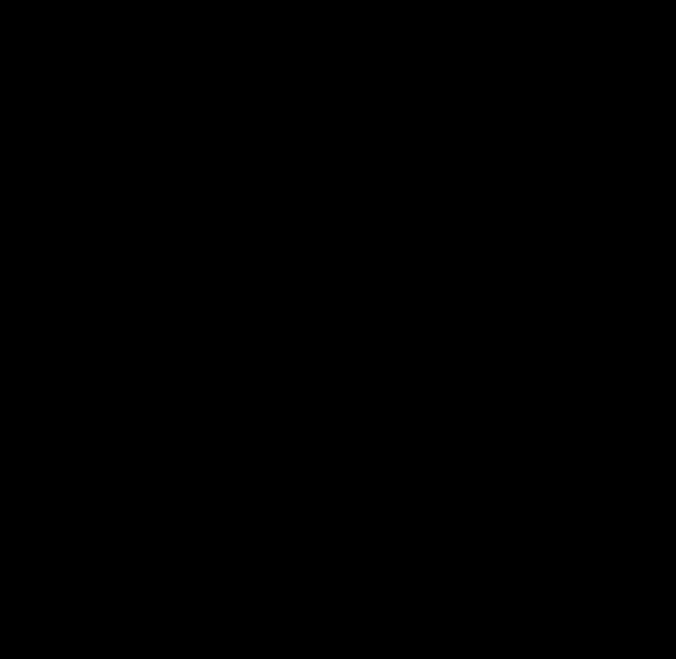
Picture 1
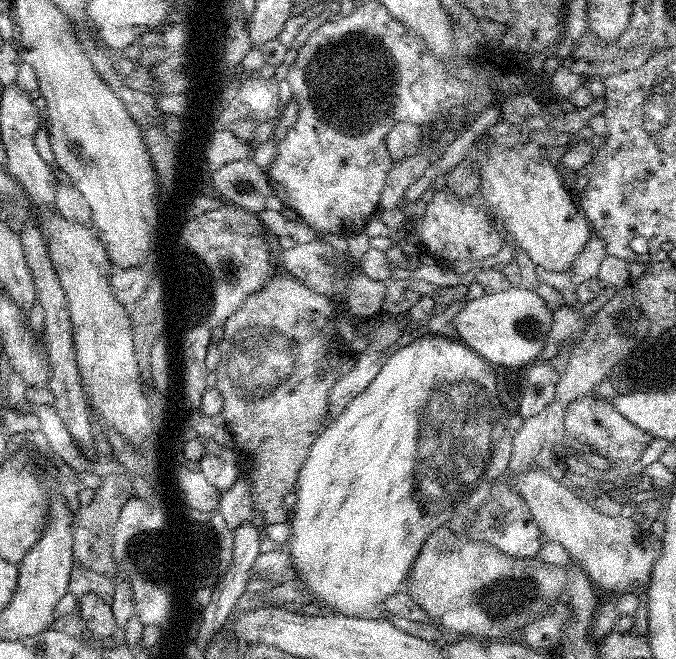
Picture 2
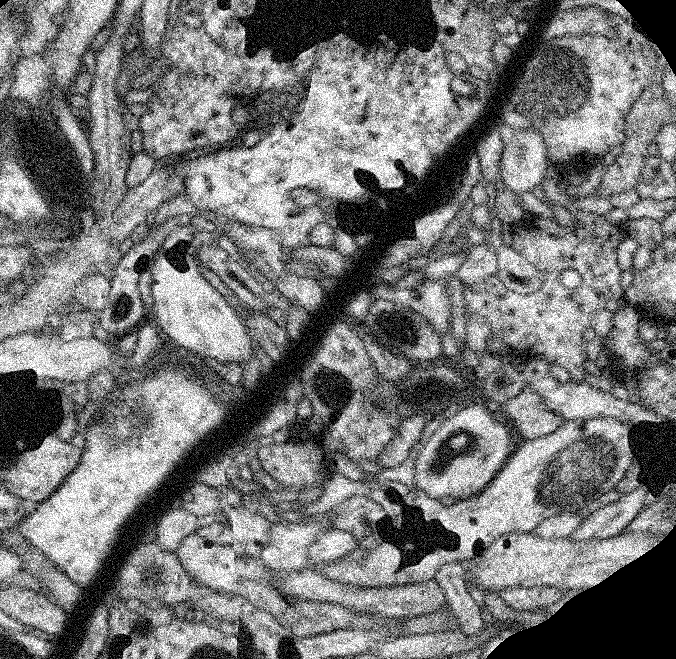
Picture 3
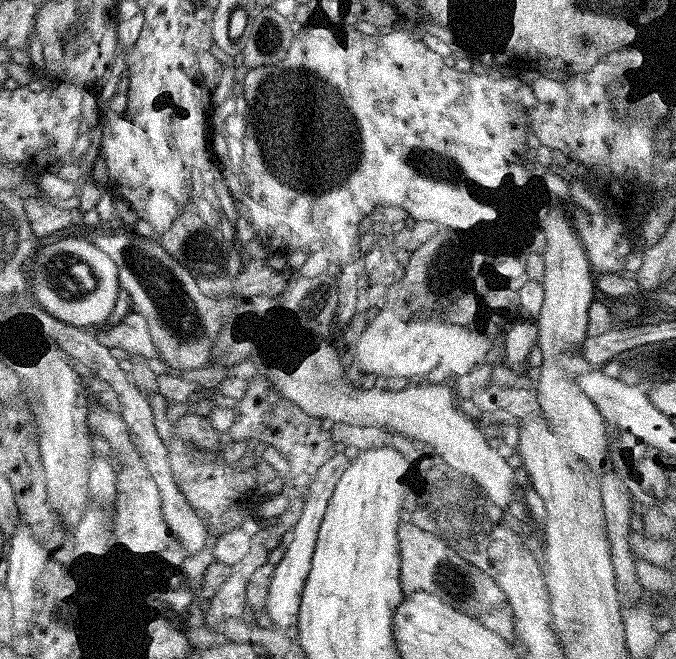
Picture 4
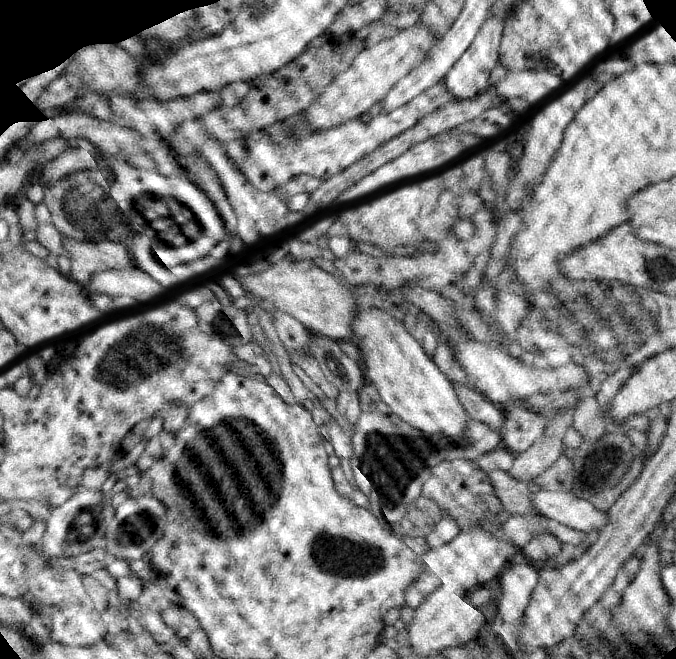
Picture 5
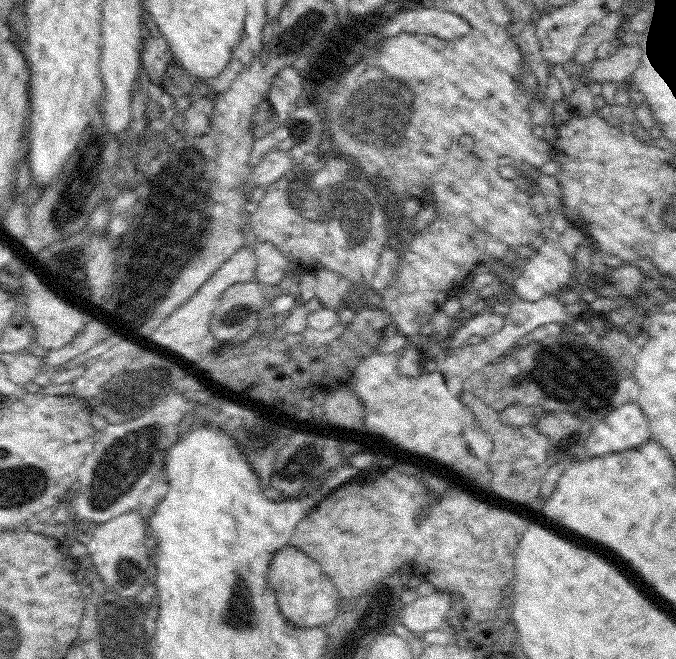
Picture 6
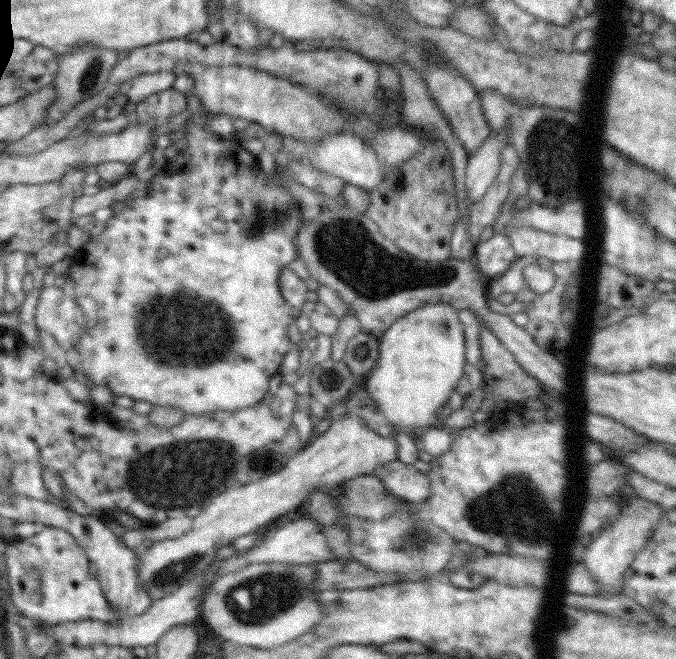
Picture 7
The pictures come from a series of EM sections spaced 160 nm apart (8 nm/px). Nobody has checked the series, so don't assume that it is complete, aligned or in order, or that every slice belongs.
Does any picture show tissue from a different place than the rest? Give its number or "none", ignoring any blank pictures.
6

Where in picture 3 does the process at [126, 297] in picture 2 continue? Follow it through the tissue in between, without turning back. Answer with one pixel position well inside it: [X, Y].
[450, 577]

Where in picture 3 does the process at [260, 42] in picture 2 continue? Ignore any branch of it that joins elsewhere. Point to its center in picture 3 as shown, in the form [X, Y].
[525, 159]

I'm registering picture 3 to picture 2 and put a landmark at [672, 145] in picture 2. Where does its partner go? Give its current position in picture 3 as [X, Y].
[227, 55]

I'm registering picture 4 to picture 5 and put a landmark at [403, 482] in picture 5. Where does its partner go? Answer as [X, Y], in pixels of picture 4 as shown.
[472, 271]

